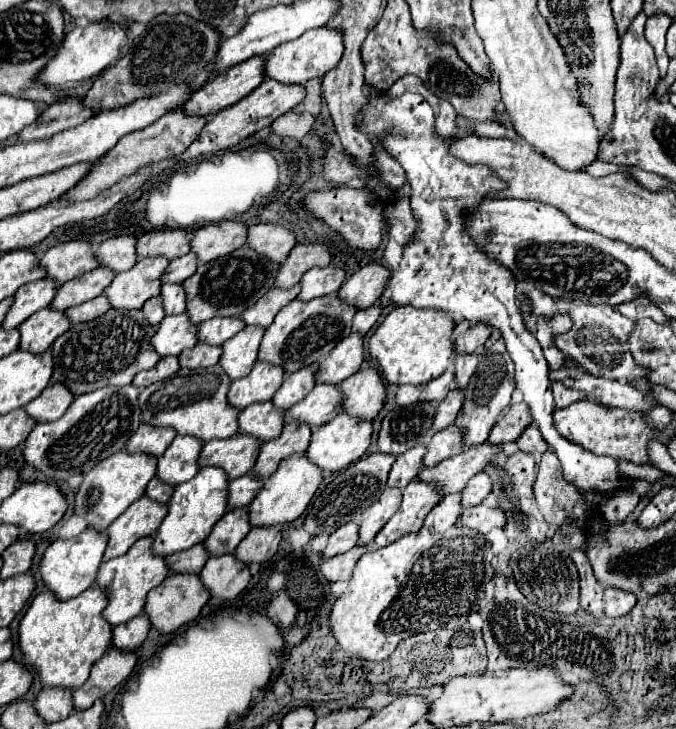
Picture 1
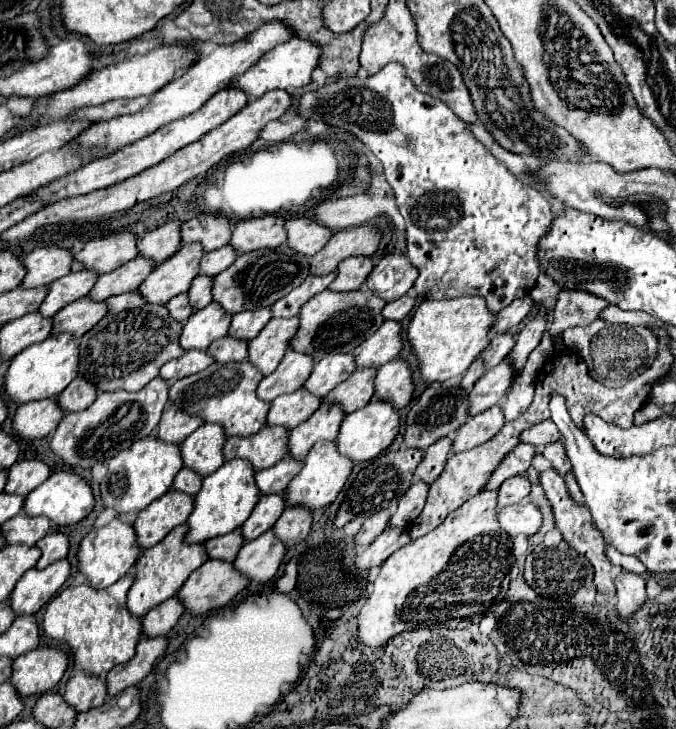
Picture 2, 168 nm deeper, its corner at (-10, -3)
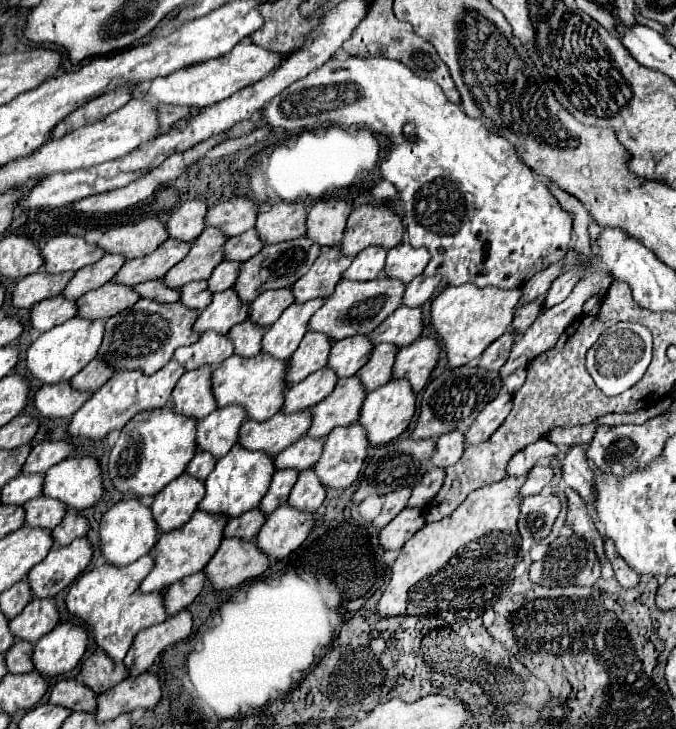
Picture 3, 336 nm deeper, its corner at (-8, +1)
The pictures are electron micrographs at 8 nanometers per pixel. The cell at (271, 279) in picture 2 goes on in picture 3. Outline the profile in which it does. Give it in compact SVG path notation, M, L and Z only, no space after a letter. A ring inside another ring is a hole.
M305 236L297 238L297 240L265 246L257 256L253 256L251 260L241 264L241 272L239 272L239 278L237 278L237 284L235 284L237 294L241 296L241 300L251 302L265 290L293 286L311 268L311 264L317 260L319 250L321 250L321 246L317 242L305 238Z

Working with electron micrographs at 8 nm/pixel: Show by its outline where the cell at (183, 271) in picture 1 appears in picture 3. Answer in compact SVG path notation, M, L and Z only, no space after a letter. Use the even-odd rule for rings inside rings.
M249 230L249 232L243 232L239 236L233 236L227 240L225 244L225 258L227 260L249 260L253 258L255 254L259 254L263 250L265 242L259 238L257 230Z

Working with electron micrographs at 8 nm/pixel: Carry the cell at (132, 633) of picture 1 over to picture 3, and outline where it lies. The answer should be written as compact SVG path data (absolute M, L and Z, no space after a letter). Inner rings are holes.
M197 572L197 574L185 576L185 578L177 580L175 584L171 584L169 590L167 590L167 598L165 598L167 614L171 616L171 614L177 614L177 610L187 608L199 596L205 582L207 582L205 574Z

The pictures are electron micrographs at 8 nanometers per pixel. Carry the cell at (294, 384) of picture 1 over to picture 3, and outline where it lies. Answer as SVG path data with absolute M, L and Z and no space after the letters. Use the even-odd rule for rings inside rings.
M363 334L337 340L331 348L327 366L333 368L339 378L353 376L361 370L363 364L367 364L367 360L371 358L373 348L375 346L369 340L369 336L363 336Z

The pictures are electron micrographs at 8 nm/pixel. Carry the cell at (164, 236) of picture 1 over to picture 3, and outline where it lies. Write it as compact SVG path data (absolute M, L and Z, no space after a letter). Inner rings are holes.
M237 196L221 202L207 212L207 226L221 228L229 238L239 236L255 226L259 204L251 196Z

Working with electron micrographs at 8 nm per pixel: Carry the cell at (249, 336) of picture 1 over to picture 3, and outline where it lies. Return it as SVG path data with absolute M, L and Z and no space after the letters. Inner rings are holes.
M309 300L305 304L291 304L281 318L265 332L263 336L263 352L287 360L299 346L301 338L307 332L311 316L323 306L325 300Z

